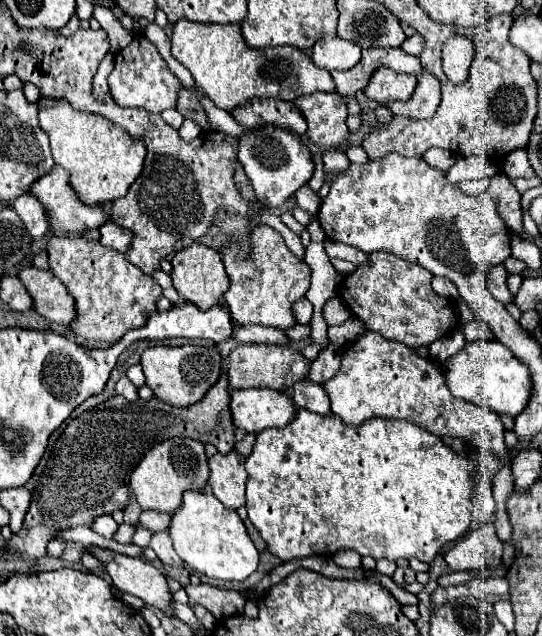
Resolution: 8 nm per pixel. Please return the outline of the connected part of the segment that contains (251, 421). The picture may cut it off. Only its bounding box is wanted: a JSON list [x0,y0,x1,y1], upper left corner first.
[231,389,297,433]

